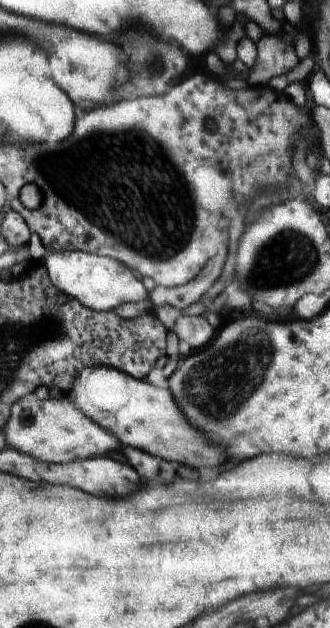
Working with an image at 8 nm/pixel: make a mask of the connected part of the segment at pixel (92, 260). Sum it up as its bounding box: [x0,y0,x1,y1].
[44,251,149,311]

